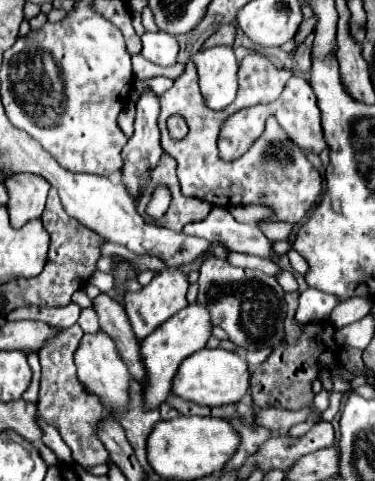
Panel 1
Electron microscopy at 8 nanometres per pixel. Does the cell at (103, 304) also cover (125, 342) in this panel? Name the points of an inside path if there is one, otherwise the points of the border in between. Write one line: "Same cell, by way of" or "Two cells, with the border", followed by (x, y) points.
Same cell, by way of (123, 332)

